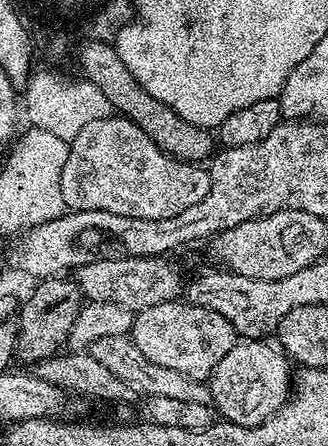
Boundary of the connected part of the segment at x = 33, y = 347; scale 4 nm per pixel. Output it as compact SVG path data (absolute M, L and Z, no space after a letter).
M71 277L42 278L33 286L36 287L33 288L32 295L25 302L23 299L18 310L18 344L16 345L16 358L29 364L52 357L67 343L70 332L74 328L74 320L78 320L78 312L82 305L80 289Z

